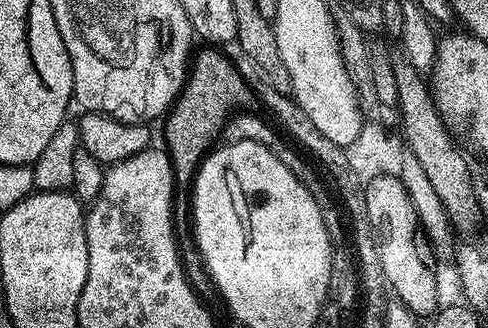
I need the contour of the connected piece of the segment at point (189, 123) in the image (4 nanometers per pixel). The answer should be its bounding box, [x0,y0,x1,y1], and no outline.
[164,48,255,291]

